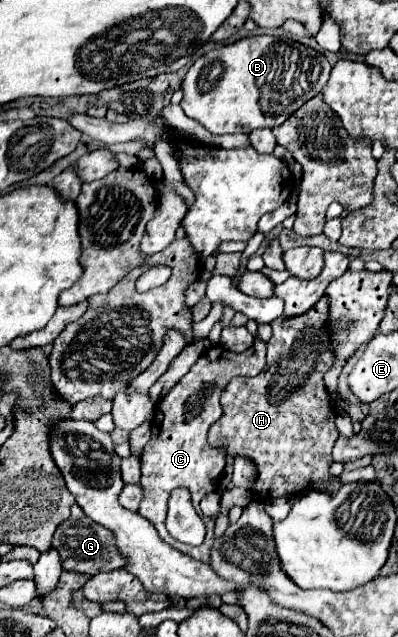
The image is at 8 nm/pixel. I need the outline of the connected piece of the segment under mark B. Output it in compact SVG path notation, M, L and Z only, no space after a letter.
M260 35L260 37L244 37L232 45L216 47L206 55L198 57L182 81L182 109L188 117L200 121L210 133L224 135L224 133L252 133L254 129L262 127L276 127L282 125L294 111L298 111L306 101L322 91L330 77L332 65L328 59L306 47L302 43L284 43L278 37Z

